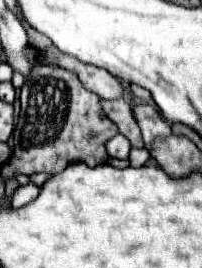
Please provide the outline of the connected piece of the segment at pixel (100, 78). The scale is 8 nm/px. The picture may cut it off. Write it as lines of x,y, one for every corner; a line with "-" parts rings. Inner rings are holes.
60,55
58,59
62,59
62,61
58,61
60,67
74,71
80,77
82,85
86,89
94,91
96,95
100,95
102,99
122,99
124,97
124,89
122,89
120,81
114,79
110,73
106,73
94,65
84,65
68,55

